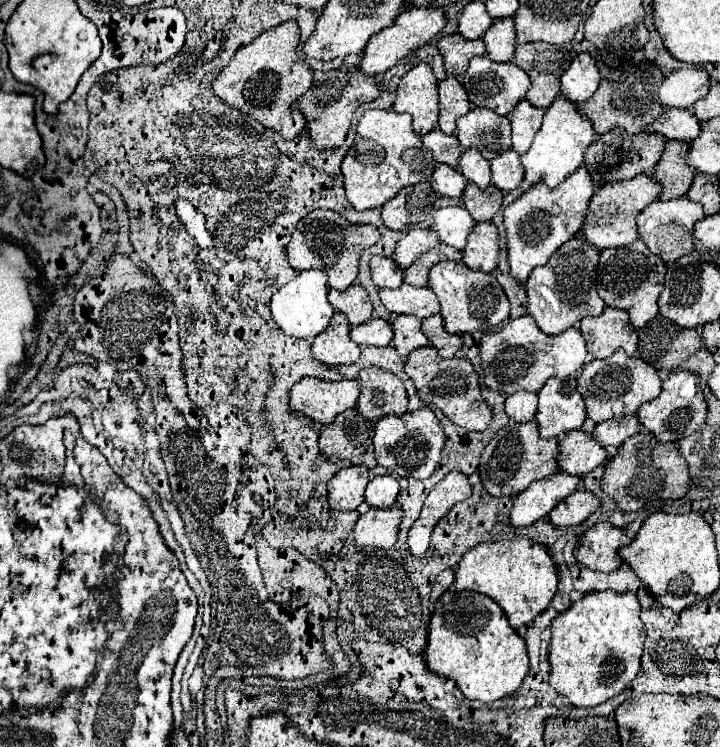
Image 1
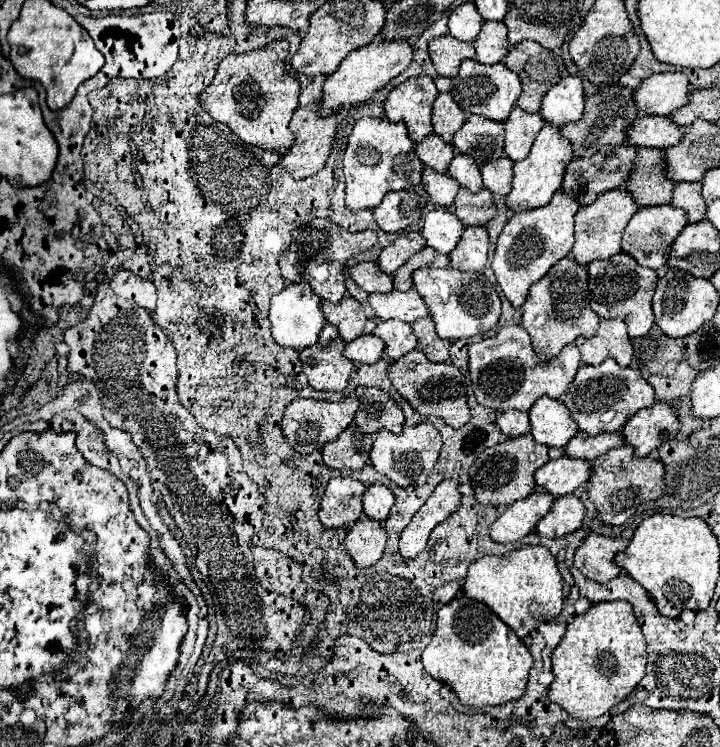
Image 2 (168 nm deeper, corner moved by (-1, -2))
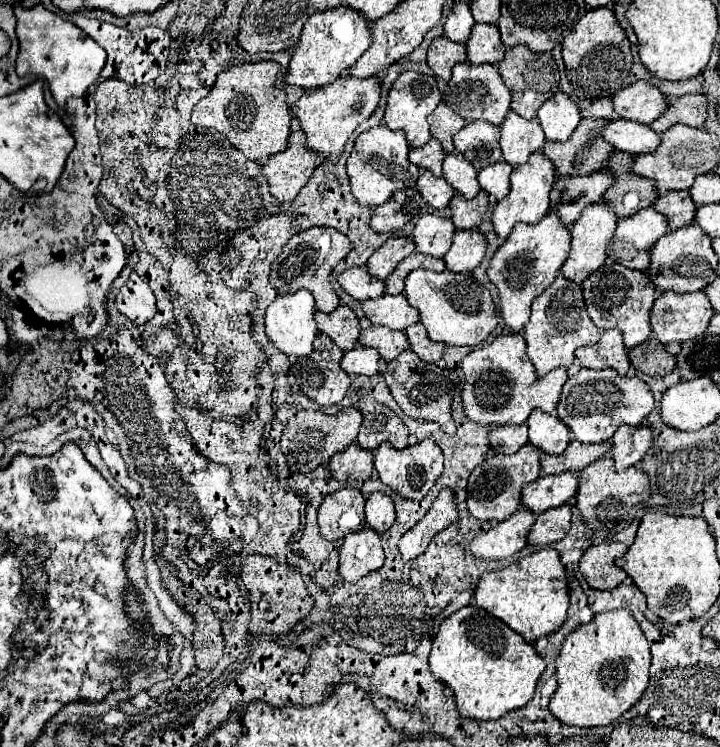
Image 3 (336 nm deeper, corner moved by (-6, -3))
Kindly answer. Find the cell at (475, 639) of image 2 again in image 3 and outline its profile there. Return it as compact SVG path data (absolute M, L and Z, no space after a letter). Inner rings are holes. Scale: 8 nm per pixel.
M473 604L447 616L433 640L429 666L435 678L453 688L461 716L495 720L525 706L535 692L537 678L545 670L537 650L513 632L505 622Z

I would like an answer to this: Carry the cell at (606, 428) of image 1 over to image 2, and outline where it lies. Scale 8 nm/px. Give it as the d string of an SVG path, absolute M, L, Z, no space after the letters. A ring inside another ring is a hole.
M616 431L616 433L600 433L596 437L588 437L586 433L576 433L568 445L564 447L564 455L568 457L574 457L574 459L584 459L588 463L592 463L596 457L600 457L602 453L614 449L614 447L620 447L624 445L624 439L622 439L622 433Z

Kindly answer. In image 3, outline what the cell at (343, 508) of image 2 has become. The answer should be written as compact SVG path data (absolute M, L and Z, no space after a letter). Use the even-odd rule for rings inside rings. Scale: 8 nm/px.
M341 488L325 496L319 508L321 536L341 540L365 526L365 498L357 488Z

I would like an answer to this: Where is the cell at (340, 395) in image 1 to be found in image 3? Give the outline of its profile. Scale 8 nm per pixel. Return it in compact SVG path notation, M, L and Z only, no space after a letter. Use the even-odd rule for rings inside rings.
M351 406L337 414L325 414L321 410L299 410L293 418L289 418L287 426L283 428L281 450L293 456L295 470L309 472L315 470L319 464L327 464L329 458L341 452L345 446L355 442L361 426L361 412Z

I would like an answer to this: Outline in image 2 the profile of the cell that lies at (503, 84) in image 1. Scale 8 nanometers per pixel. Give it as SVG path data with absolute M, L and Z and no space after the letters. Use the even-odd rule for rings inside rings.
M466 59L460 63L458 75L452 79L450 95L468 115L476 113L492 121L504 121L512 111L512 107L516 105L516 99L520 97L520 79L516 77L516 73L508 71L508 67L504 67L502 63L482 65L476 59Z

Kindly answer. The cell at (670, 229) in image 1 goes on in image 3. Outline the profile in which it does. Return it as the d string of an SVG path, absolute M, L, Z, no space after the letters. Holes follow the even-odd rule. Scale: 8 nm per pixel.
M653 208L621 218L613 240L607 246L609 260L645 272L649 266L649 250L665 232L669 232L667 218Z

